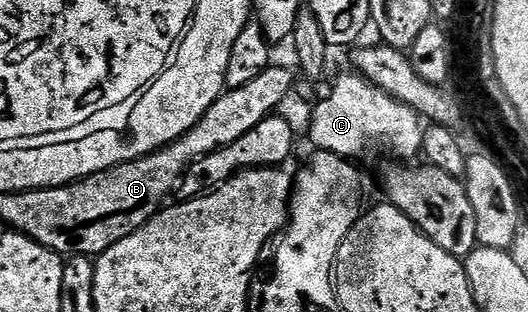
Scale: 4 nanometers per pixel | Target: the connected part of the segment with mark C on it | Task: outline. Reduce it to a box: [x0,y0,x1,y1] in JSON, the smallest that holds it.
[311,71,424,159]

